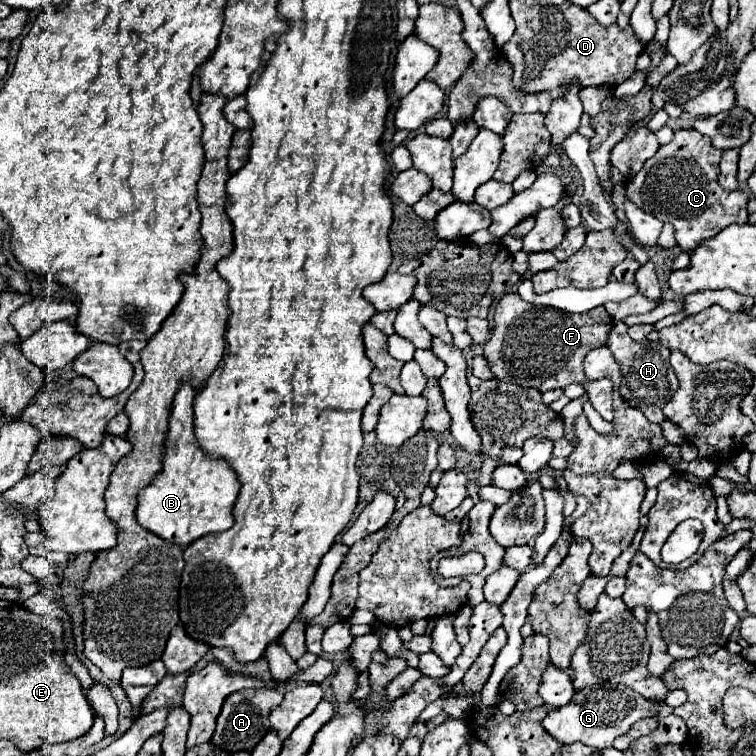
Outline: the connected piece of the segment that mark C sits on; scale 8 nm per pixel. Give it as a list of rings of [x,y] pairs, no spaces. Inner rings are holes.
[[[677,130],[673,140],[659,146],[657,154],[625,182],[625,196],[641,210],[653,214],[675,228],[677,244],[691,252],[701,240],[713,238],[729,224],[747,222],[747,194],[727,192],[717,184],[721,150],[711,146],[711,140],[697,130]],[[649,178],[649,186],[647,186]]]

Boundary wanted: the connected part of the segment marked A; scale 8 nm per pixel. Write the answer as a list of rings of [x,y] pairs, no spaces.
[[[247,688],[247,690],[239,690],[233,692],[221,708],[221,714],[217,718],[217,728],[213,732],[213,746],[221,748],[221,750],[229,750],[229,754],[233,752],[251,752],[255,748],[255,744],[269,732],[269,712],[273,708],[277,708],[283,700],[283,694],[275,688]]]

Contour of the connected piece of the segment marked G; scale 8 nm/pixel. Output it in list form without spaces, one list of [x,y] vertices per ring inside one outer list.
[[[613,686],[613,688],[585,688],[581,692],[575,692],[575,696],[571,698],[571,702],[563,708],[551,710],[545,718],[543,718],[543,728],[561,744],[573,744],[573,742],[581,742],[585,746],[593,746],[593,748],[609,748],[613,746],[613,740],[625,732],[631,730],[631,726],[635,722],[639,722],[641,718],[665,718],[673,714],[673,708],[667,706],[665,702],[651,702],[645,700],[643,696],[639,696],[635,690],[627,688],[627,686]]]

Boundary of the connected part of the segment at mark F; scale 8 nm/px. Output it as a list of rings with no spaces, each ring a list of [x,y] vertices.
[[[517,292],[505,294],[495,308],[491,338],[483,346],[483,356],[489,362],[493,376],[503,382],[537,388],[541,392],[565,388],[577,382],[585,388],[593,408],[603,416],[603,420],[611,422],[613,382],[609,378],[589,380],[583,374],[585,354],[597,346],[603,346],[607,342],[609,330],[613,328],[613,318],[605,310],[597,310],[603,308],[595,308],[585,314],[565,314],[565,310],[529,304]]]

